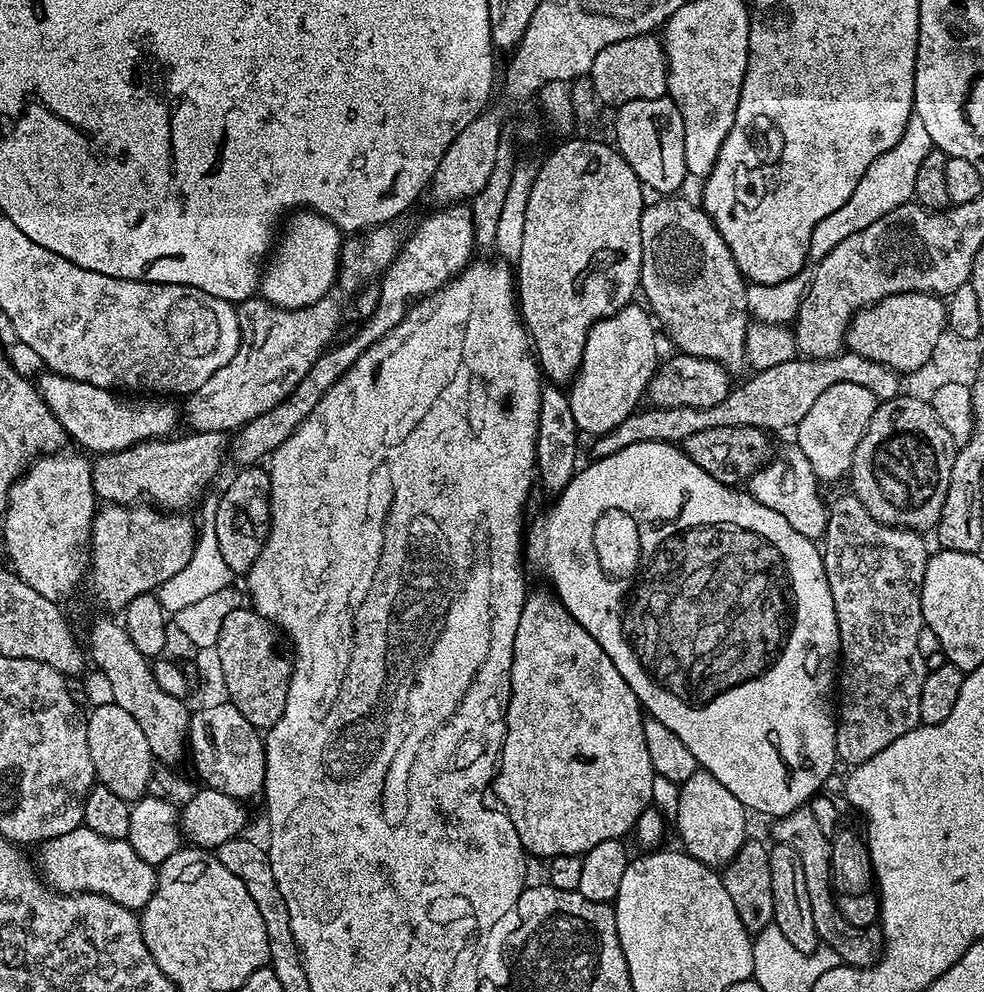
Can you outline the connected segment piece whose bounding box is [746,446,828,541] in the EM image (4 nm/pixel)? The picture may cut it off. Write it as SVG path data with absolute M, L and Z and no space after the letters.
M789 446L784 452L784 460L773 459L756 472L752 479L747 481L747 491L751 492L762 506L770 506L770 510L778 510L798 534L806 534L806 538L819 541L823 537L828 525L828 508L826 500L820 497L821 485L816 479L810 462L806 462L806 454L795 446Z

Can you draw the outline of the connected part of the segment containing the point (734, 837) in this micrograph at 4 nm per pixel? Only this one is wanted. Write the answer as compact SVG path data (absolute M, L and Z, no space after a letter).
M703 770L690 774L690 778L686 778L679 787L680 797L674 825L684 843L681 844L683 851L710 868L719 869L729 864L749 835L749 813L744 804L738 802L738 798L734 798L734 794L730 794L730 790L726 790L726 786L722 786L722 782L714 778L714 774Z

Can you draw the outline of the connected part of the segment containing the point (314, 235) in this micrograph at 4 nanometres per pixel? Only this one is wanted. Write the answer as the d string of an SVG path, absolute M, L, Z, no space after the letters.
M311 210L293 211L283 221L274 251L263 269L259 295L281 308L305 308L318 302L333 291L332 283L340 276L341 251L342 233L337 224Z

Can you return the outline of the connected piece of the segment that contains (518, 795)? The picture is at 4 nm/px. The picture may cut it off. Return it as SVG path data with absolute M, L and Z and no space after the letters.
M529 591L524 597L522 610L516 617L516 633L514 634L516 648L516 668L512 668L512 720L504 727L508 731L508 748L504 748L504 773L500 776L500 796L504 796L504 804L508 804L508 812L512 812L512 820L516 820L514 830L516 837L522 842L525 853L543 858L570 854L583 857L598 842L618 840L635 829L638 818L652 804L651 790L656 776L654 766L650 762L650 754L646 747L645 713L640 706L640 699L626 686L626 678L618 674L618 666L610 662L610 654L586 634L586 630L562 606L562 602L551 591Z

